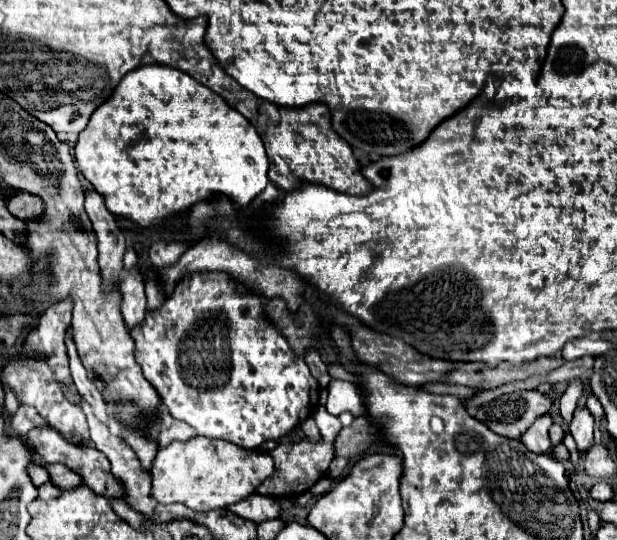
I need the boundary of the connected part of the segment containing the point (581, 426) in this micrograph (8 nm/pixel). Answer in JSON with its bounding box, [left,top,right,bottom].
[569,409,593,453]

